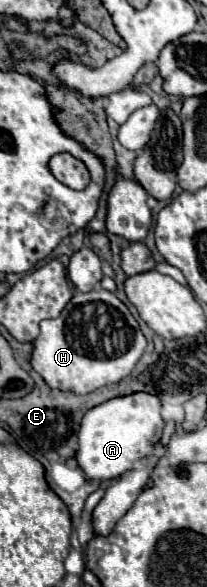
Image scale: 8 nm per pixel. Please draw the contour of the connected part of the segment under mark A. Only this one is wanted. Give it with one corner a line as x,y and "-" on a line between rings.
139,391
123,397
113,397
85,413
79,431
77,463
89,481
119,477
125,471
133,469
137,461
151,455
153,445
161,439
163,425
161,401
157,395

